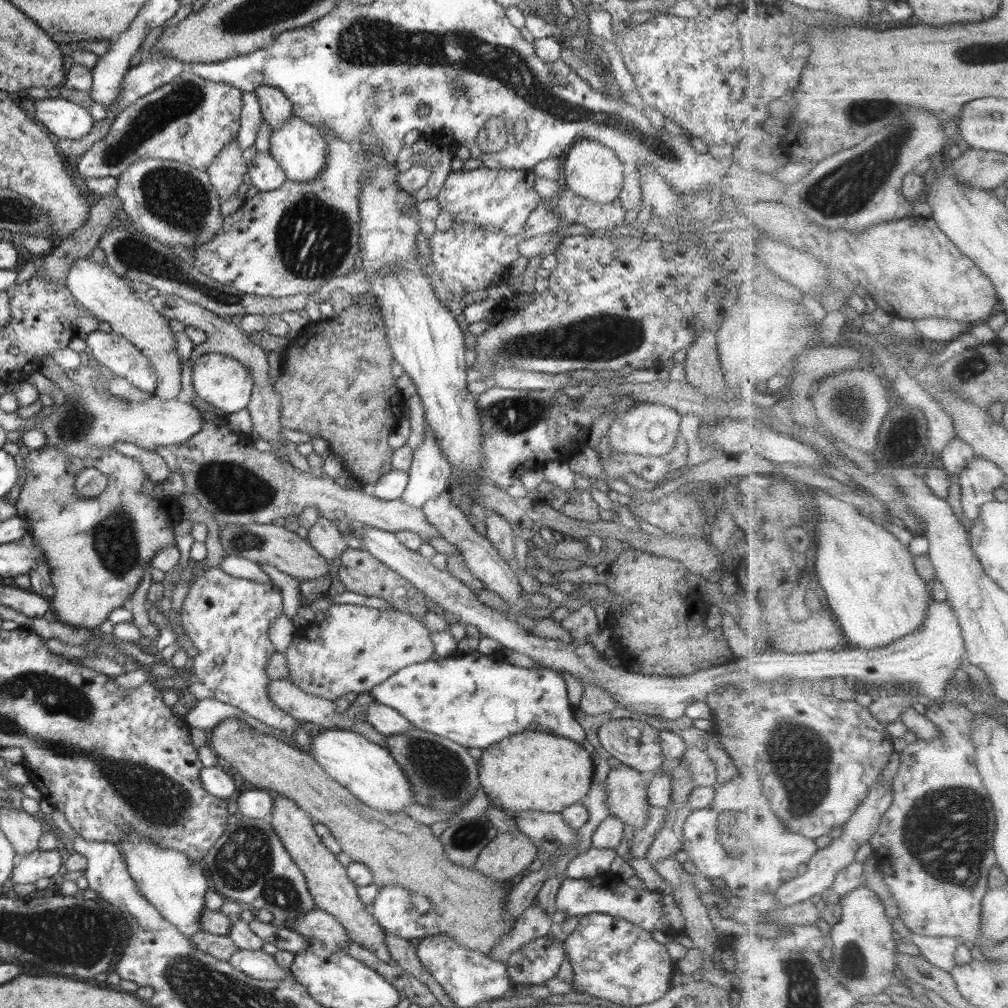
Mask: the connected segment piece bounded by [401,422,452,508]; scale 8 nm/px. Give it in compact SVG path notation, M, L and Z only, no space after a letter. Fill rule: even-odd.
M426 422L425 439L413 447L413 461L409 468L409 481L401 499L414 508L442 496L452 471L440 450L433 430Z

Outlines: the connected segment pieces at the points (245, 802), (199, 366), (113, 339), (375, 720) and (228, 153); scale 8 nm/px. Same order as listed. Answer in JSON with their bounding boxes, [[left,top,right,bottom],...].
[[236,786,273,819],[192,353,254,416],[85,329,157,394],[364,701,414,736],[207,138,247,201]]

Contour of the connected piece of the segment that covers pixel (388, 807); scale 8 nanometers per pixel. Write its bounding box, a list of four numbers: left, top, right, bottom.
[305,729,415,813]

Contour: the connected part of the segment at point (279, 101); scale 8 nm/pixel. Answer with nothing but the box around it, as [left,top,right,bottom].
[254,85,294,132]

